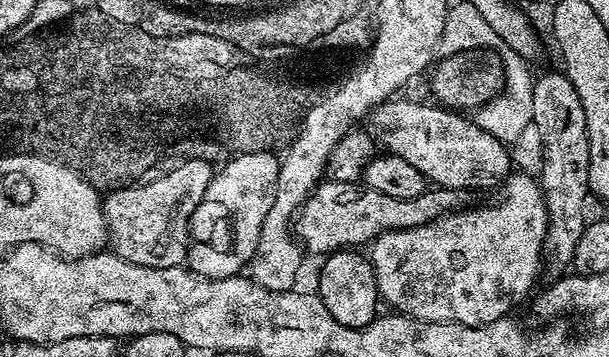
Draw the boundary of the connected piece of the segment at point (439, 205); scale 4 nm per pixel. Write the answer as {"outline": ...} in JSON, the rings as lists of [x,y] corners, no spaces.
{"outline":[[[321,182],[312,190],[305,203],[294,216],[294,235],[301,248],[307,253],[325,256],[327,253],[341,249],[356,249],[364,243],[371,244],[382,233],[397,231],[398,229],[414,229],[418,225],[426,225],[438,217],[447,215],[450,211],[461,210],[469,202],[468,191],[455,191],[449,187],[433,186],[425,189],[418,197],[386,197],[386,193],[378,193],[378,189],[365,187],[363,182],[358,183],[329,183]]]}

